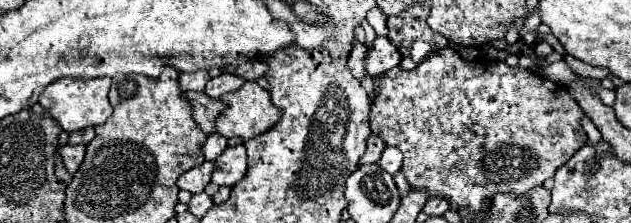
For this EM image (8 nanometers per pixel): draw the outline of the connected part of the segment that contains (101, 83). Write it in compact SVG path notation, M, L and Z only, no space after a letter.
M61 78L51 82L39 96L39 104L57 120L57 124L65 132L77 132L87 126L103 124L113 108L107 100L107 92L111 86L111 78L95 78L95 80L75 80L75 78Z

